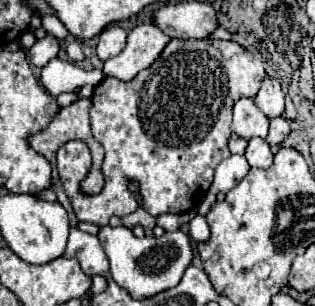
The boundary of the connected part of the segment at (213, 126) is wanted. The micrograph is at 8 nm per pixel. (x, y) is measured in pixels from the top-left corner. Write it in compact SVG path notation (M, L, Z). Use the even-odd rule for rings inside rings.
M170 39L170 43L164 47L164 51L160 53L160 57L144 71L140 71L136 75L136 79L124 83L124 81L118 81L114 77L104 77L100 85L96 85L94 89L94 95L92 95L92 109L90 109L90 125L92 125L92 135L96 141L102 143L104 147L104 163L102 163L102 171L104 171L104 179L106 179L106 185L102 189L102 193L98 195L82 195L80 193L80 181L88 175L88 169L90 169L90 163L92 163L92 155L90 155L90 149L84 145L84 141L68 141L66 145L62 145L58 149L58 173L60 173L60 181L64 185L64 191L72 203L72 209L78 217L78 221L88 221L88 223L94 223L98 227L104 227L108 223L108 219L112 215L118 215L118 217L124 217L124 215L130 215L138 209L138 203L132 195L132 191L128 189L128 179L136 179L140 183L140 193L144 197L144 209L158 217L162 213L186 213L188 209L192 209L196 203L200 203L200 199L206 195L206 189L210 187L212 183L212 177L214 177L214 169L216 165L230 155L228 151L228 139L232 135L232 129L230 129L230 123L232 123L232 107L238 99L242 97L254 97L256 91L260 89L260 83L264 81L266 77L266 71L264 71L264 65L262 61L252 53L248 51L246 47L238 45L236 41L212 41L212 39Z

